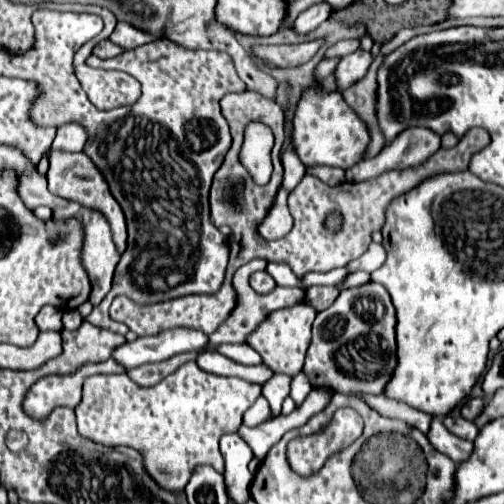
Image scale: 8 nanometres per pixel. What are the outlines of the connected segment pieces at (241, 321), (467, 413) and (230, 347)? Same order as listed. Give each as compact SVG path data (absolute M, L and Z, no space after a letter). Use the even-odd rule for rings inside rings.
M254 259L240 267L234 274L232 279L232 285L234 285L234 291L236 291L236 307L232 309L230 317L209 335L209 344L206 347L207 351L213 351L218 346L218 343L244 343L246 337L256 329L256 325L270 313L270 311L276 311L280 307L288 307L288 305L296 305L296 303L302 303L304 301L304 293L296 287L276 287L274 291L266 293L266 295L258 295L256 291L252 291L252 287L249 284L249 278L252 273L255 272L255 266L263 266L262 259Z
M470 397L470 399L466 399L464 405L462 405L462 417L474 419L476 415L482 413L482 407L484 407L484 399L480 399L480 397Z
M222 344L217 347L217 351L241 364L258 365L262 363L259 353L248 344Z

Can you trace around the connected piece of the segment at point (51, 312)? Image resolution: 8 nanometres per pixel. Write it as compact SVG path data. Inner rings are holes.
M44 305L40 309L40 313L36 315L36 325L40 331L60 331L62 329L62 311L52 305Z

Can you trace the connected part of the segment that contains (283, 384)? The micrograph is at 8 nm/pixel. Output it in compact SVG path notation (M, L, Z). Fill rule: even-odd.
M274 375L270 381L266 381L262 385L262 395L268 399L272 413L280 415L282 409L282 401L288 397L290 393L290 377L288 375Z

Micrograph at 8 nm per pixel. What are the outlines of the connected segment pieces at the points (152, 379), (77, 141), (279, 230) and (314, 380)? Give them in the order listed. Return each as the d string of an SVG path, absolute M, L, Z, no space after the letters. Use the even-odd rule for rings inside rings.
M186 353L186 355L174 355L166 361L160 361L160 363L154 363L154 365L140 365L140 367L134 367L134 369L126 369L126 375L142 385L142 387L150 387L150 385L156 385L160 383L166 375L170 375L172 371L176 371L184 361L194 361L198 353Z
M70 123L66 127L60 127L56 137L54 137L54 143L52 143L52 149L62 149L66 153L72 153L72 151L82 151L84 147L84 141L86 139L86 133L80 125L76 123Z
M280 189L274 207L272 207L270 213L266 215L266 219L258 225L258 233L260 233L266 241L280 239L280 237L284 237L284 235L292 229L292 215L290 215L290 211L288 211L286 199L288 199L288 191L286 191L286 189Z
M366 283L354 289L344 289L336 297L336 301L320 311L312 325L312 341L306 351L306 363L302 367L302 373L308 377L312 387L324 387L332 389L342 395L382 395L390 375L394 373L394 367L398 365L396 357L396 313L394 305L390 301L388 291L380 283Z

